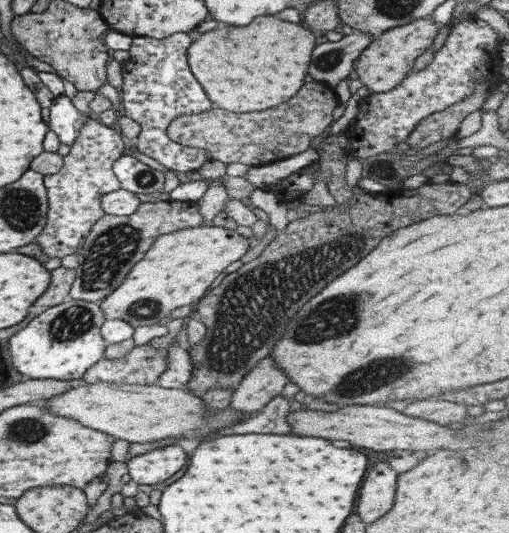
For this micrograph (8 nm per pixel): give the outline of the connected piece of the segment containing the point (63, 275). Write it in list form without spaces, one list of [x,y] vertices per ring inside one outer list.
[[[59,266],[50,271],[50,275],[48,289],[32,303],[32,307],[28,309],[28,317],[38,315],[45,309],[58,305],[68,298],[70,286],[76,277],[75,270]]]

